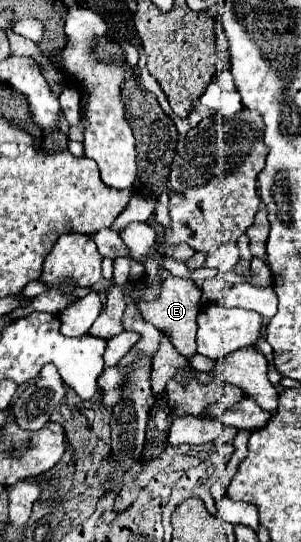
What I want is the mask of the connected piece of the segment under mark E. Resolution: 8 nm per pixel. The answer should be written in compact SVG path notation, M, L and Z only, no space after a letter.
M169 273L163 277L161 297L157 301L137 301L137 307L139 307L141 315L145 317L145 321L153 323L159 331L169 335L171 343L175 345L175 349L181 355L191 357L196 353L197 313L201 309L201 296L202 289L197 287L191 279L173 277Z

